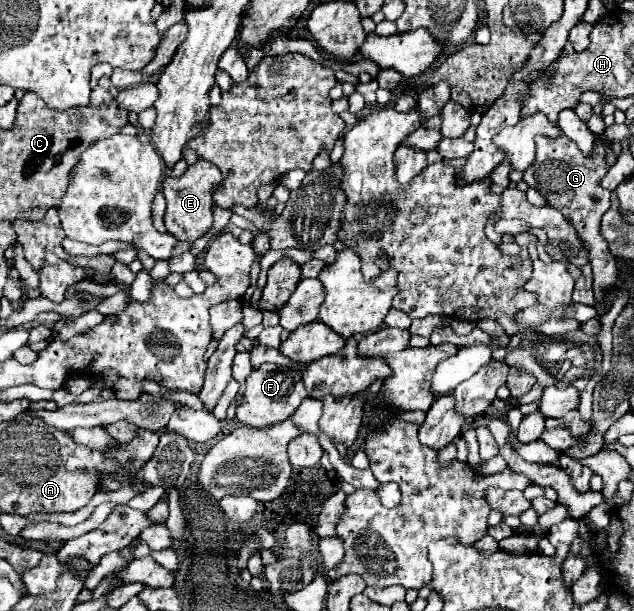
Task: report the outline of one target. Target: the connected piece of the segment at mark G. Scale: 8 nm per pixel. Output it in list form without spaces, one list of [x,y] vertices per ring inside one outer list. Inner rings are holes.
[[[560,134],[556,138],[536,138],[536,158],[528,170],[524,170],[524,182],[530,188],[536,188],[548,206],[562,212],[568,222],[572,222],[576,234],[584,242],[584,248],[588,252],[588,260],[592,264],[592,276],[594,276],[594,294],[596,300],[602,302],[604,294],[612,288],[616,288],[616,276],[618,266],[616,258],[608,250],[608,242],[600,236],[600,218],[610,208],[610,192],[600,186],[600,180],[608,172],[606,162],[606,144],[602,142],[602,136],[594,136],[594,148],[590,156],[584,156],[584,152],[576,146],[574,140]]]

